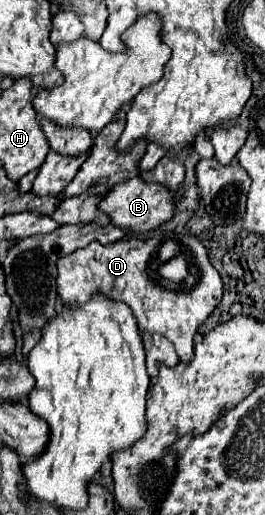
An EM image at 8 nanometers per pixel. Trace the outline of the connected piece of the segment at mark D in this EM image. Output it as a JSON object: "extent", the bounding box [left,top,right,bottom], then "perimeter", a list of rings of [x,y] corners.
{"extent":[58,235,222,363],"perimeter":[[[188,235],[188,247],[192,249],[196,267],[200,269],[198,283],[190,291],[174,291],[168,289],[148,275],[148,265],[156,257],[156,237],[148,239],[120,239],[108,245],[102,245],[98,241],[92,241],[88,247],[76,249],[70,255],[60,257],[58,265],[58,295],[64,303],[86,303],[92,293],[104,293],[106,297],[112,297],[114,301],[126,303],[134,317],[138,319],[138,327],[144,331],[160,333],[168,337],[182,363],[188,363],[194,355],[194,335],[198,327],[204,323],[204,319],[214,311],[214,307],[222,299],[222,279],[220,273],[210,265],[206,247],[196,239]]]}

